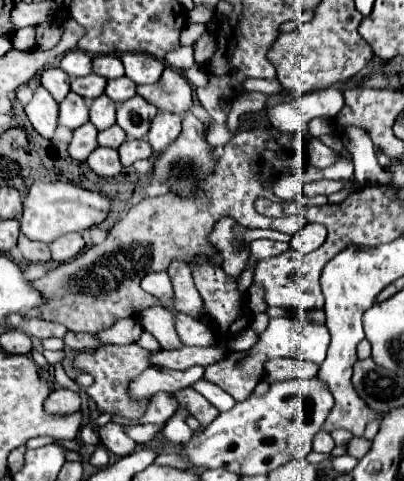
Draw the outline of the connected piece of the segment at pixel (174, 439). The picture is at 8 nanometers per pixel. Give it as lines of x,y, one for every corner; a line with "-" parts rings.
177,408
175,414
165,422
165,436
169,438
169,442
173,446
181,446
181,442
187,442
193,434
193,430
187,426
187,420
189,418
189,410
187,408

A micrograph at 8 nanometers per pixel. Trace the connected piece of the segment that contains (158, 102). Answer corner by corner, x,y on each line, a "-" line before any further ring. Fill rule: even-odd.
167,68
155,84
137,86
137,94
165,112
181,114
191,108
191,88
187,80
171,68

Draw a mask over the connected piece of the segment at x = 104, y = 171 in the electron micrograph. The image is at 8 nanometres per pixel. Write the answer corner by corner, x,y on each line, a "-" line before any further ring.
95,148
87,158
89,168
99,176
117,176
121,172
121,162
117,156
117,150
113,148

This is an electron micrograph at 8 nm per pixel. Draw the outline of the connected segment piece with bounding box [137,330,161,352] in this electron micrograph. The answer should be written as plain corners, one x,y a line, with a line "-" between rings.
142,330
139,341
137,342
142,348
152,352
161,350
161,347
155,337
146,330

